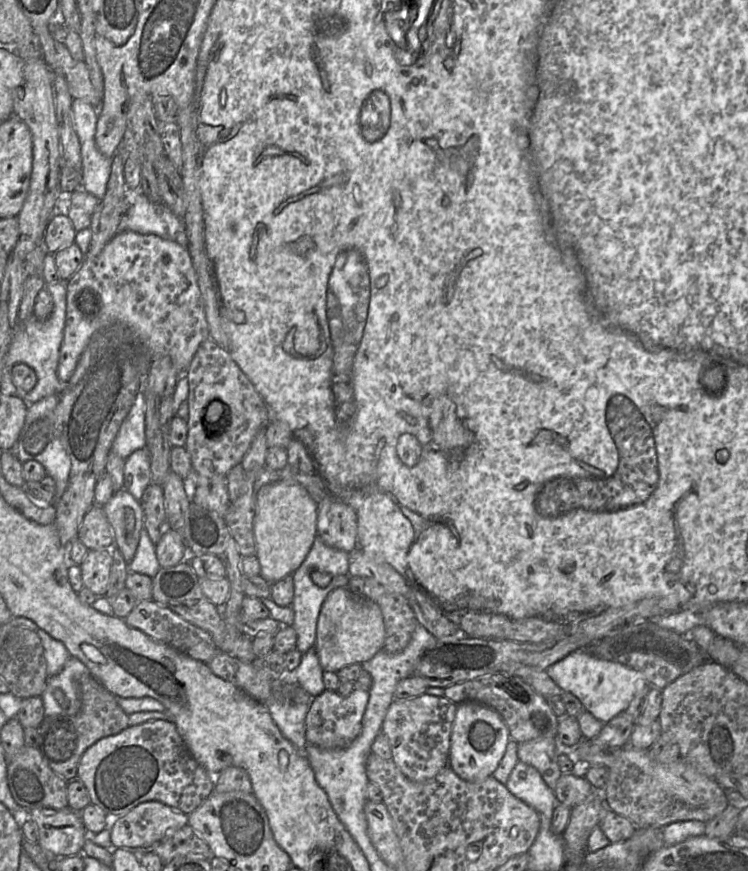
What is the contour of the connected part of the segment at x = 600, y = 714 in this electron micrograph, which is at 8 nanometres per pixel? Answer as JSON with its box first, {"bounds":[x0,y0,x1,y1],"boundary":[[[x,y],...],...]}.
{"bounds":[546,650,651,724],"boundary":[[[585,650],[570,653],[550,665],[546,672],[562,691],[575,695],[584,708],[603,724],[625,711],[637,691],[651,686],[640,671],[618,662],[594,657]]]}

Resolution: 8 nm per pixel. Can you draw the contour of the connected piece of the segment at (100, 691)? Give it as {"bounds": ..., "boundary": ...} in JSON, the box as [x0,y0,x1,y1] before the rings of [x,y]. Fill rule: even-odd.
{"bounds":[39,676,129,781],"boundary":[[[81,676],[78,681],[81,708],[72,717],[46,717],[39,727],[39,750],[50,768],[66,781],[77,779],[84,752],[102,738],[120,733],[129,726],[129,715],[121,708],[117,696],[110,693],[94,676]]]}

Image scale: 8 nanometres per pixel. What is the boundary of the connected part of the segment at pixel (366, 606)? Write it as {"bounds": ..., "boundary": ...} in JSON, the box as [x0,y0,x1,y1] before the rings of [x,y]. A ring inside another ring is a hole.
{"bounds":[316,587,385,673],"boundary":[[[337,587],[324,600],[316,629],[316,652],[323,671],[337,673],[351,664],[362,664],[383,647],[385,625],[382,611],[374,601],[359,597],[347,587]]]}

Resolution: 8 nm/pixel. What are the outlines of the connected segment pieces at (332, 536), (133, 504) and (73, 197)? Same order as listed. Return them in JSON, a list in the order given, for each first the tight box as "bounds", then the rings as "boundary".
[{"bounds":[317,494,357,553],"boundary":[[[327,494],[318,504],[317,535],[328,546],[351,553],[357,547],[356,511]]]},{"bounds":[102,489,144,564],"boundary":[[[121,489],[115,491],[102,508],[114,533],[114,547],[120,550],[128,564],[137,551],[144,528],[142,505],[126,489]]]},{"bounds":[59,189,100,232],"boundary":[[[77,189],[70,194],[62,194],[59,210],[66,210],[76,232],[90,228],[93,213],[100,203],[94,195],[84,189]]]}]

